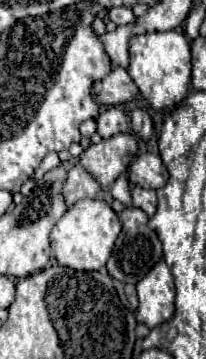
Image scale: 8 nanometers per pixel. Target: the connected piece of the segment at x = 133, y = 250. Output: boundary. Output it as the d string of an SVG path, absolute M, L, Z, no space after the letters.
M126 208L120 214L122 220L122 232L116 240L114 252L108 260L108 272L112 278L120 280L120 282L132 282L136 284L140 278L144 278L148 274L148 270L152 270L152 266L156 266L162 260L162 244L158 240L158 236L148 228L148 216L144 210L140 208Z

